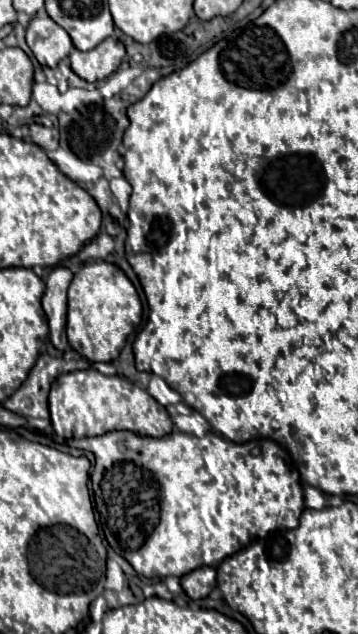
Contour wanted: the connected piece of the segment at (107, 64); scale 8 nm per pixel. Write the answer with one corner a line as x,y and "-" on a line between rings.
108,37
90,51
74,49
70,53
70,65
78,77
94,83
112,75
122,63
124,55
126,55
124,45
118,39

